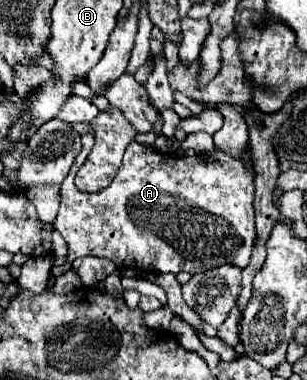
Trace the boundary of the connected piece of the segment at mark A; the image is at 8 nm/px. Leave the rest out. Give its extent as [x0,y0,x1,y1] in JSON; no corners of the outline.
[54,141,256,273]

